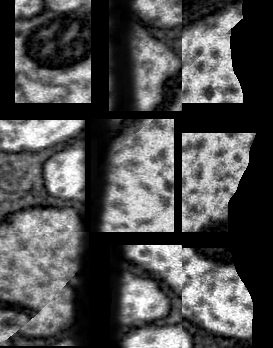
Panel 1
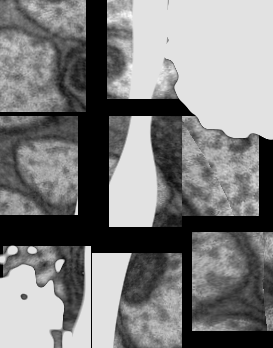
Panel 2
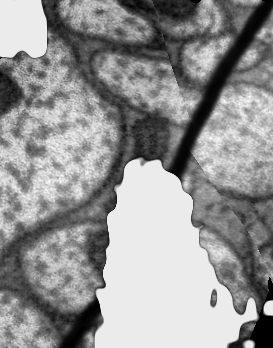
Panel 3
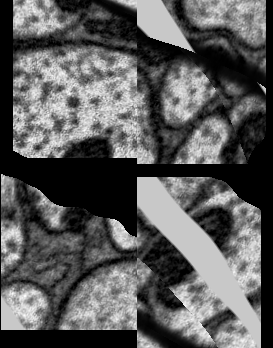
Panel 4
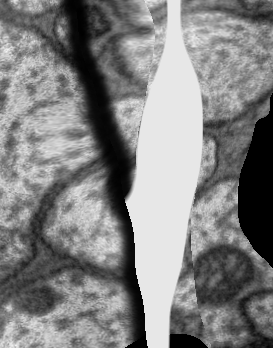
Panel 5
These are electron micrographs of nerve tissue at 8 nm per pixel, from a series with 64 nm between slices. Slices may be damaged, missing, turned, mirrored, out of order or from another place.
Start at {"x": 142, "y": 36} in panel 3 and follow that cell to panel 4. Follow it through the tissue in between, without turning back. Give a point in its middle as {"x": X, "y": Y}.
{"x": 201, "y": 157}

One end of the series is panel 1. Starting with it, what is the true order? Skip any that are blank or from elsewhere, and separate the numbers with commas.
1, 5, 2, 4, 3

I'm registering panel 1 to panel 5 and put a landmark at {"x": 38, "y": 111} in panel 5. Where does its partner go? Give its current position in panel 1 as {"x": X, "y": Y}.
{"x": 149, "y": 215}

